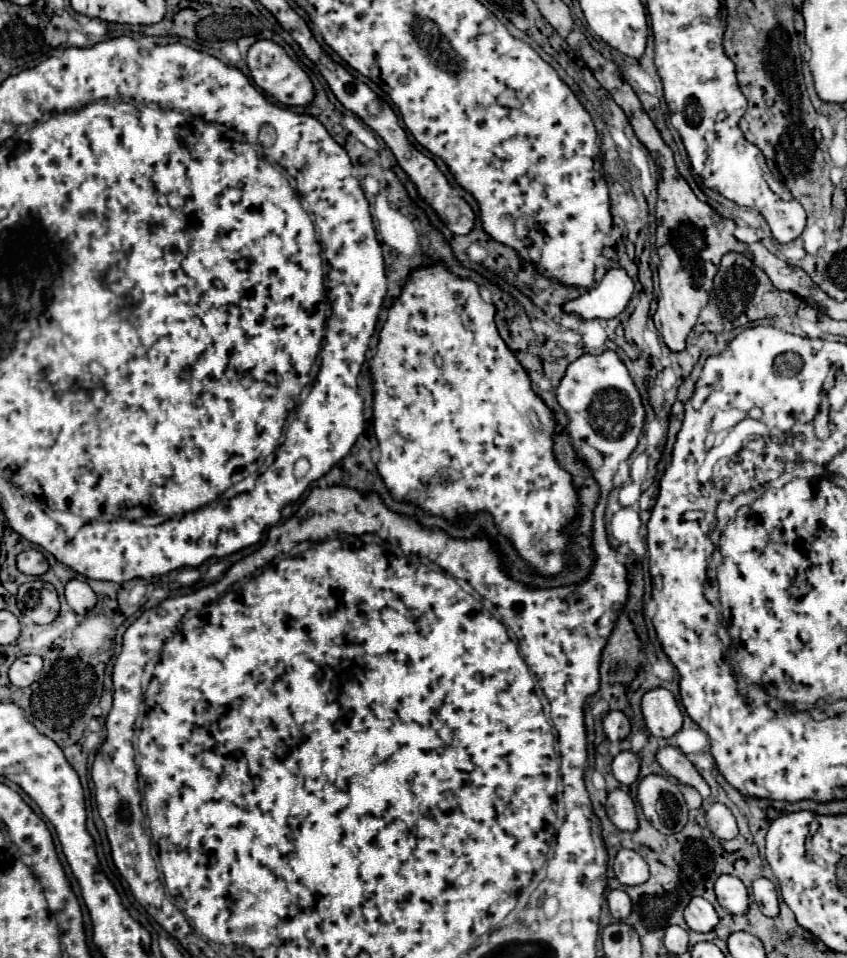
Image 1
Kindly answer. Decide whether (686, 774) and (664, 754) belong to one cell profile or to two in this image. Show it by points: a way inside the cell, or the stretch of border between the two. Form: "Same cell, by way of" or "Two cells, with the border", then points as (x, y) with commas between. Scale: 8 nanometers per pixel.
Same cell, by way of (673, 767)

